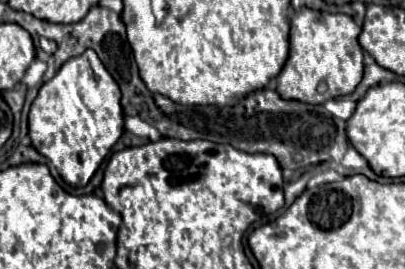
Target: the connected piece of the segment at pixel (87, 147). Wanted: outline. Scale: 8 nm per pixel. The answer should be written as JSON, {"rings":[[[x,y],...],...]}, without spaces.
{"rings":[[[92,50],[62,64],[54,78],[40,88],[28,116],[32,146],[54,164],[62,180],[70,186],[88,184],[122,132],[124,114],[120,108],[120,88]]]}

